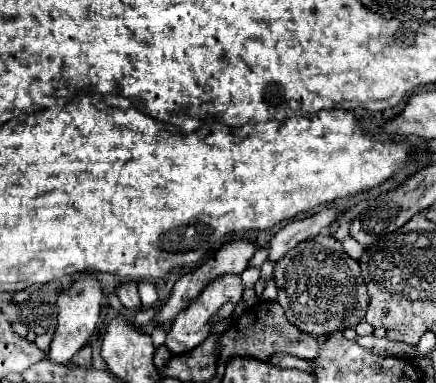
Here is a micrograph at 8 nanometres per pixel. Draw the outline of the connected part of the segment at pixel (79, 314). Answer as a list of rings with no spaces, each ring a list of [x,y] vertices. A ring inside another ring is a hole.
[[[85,275],[83,279],[75,281],[71,285],[69,291],[59,295],[57,307],[59,307],[59,315],[57,315],[57,329],[51,341],[51,351],[49,351],[49,359],[53,363],[67,363],[75,357],[75,353],[89,341],[89,337],[93,335],[97,321],[99,321],[99,311],[101,311],[101,303],[103,303],[103,293],[99,287],[99,281],[93,279],[91,275]]]

